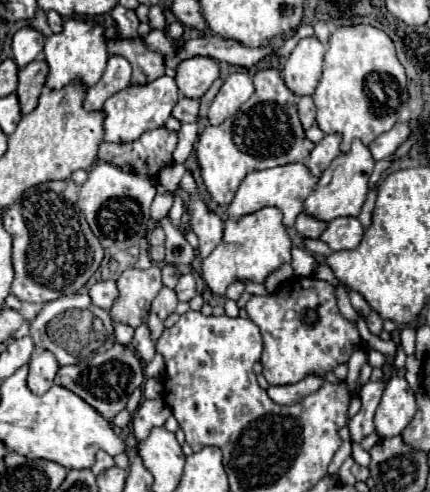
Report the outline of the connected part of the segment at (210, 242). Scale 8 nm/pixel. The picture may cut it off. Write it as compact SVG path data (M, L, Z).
M194 194L194 202L190 208L192 208L190 226L200 240L198 254L200 254L200 258L206 258L222 242L224 220L220 216L216 216L214 212L210 212L206 208L206 202L200 200L196 194Z

